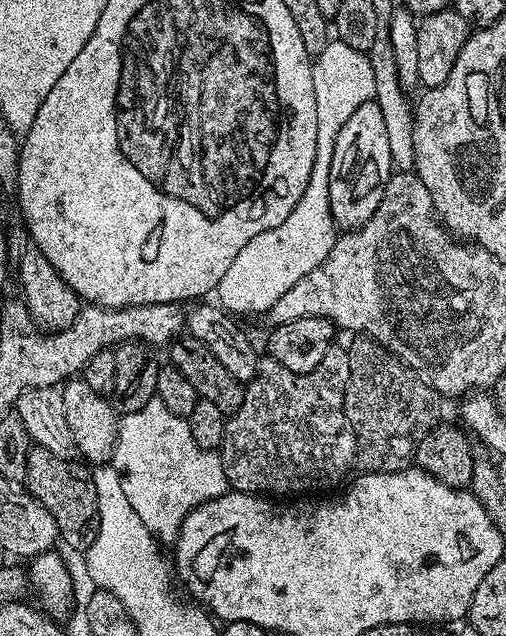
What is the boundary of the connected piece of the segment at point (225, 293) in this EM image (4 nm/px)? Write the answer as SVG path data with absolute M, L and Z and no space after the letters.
M330 40L312 59L313 79L315 80L315 112L319 112L319 136L315 148L315 164L311 168L311 180L299 196L299 204L291 208L291 216L267 232L259 232L243 252L235 256L231 268L223 280L219 280L215 291L216 301L222 310L233 316L241 314L268 315L275 300L287 292L298 280L303 280L311 268L319 268L327 260L327 252L336 244L339 237L338 227L331 216L329 203L329 177L331 176L331 156L335 152L335 140L339 128L347 124L347 119L359 104L374 101L375 72L371 69L371 60L364 50L351 48L339 40Z

